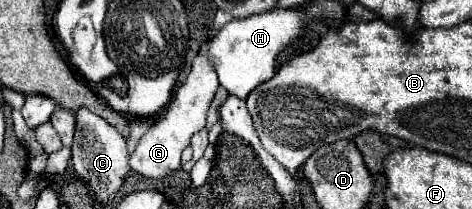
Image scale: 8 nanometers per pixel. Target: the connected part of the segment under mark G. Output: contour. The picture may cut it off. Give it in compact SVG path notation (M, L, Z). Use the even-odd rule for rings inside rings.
M198 54L194 58L192 70L184 84L176 88L172 100L164 108L164 112L158 116L158 120L152 124L152 128L140 138L136 150L130 154L130 170L138 172L146 178L164 178L166 174L180 168L180 154L190 144L190 136L206 126L206 116L210 110L210 102L214 100L214 92L218 88L218 78L214 68L210 68L210 62L206 54Z

